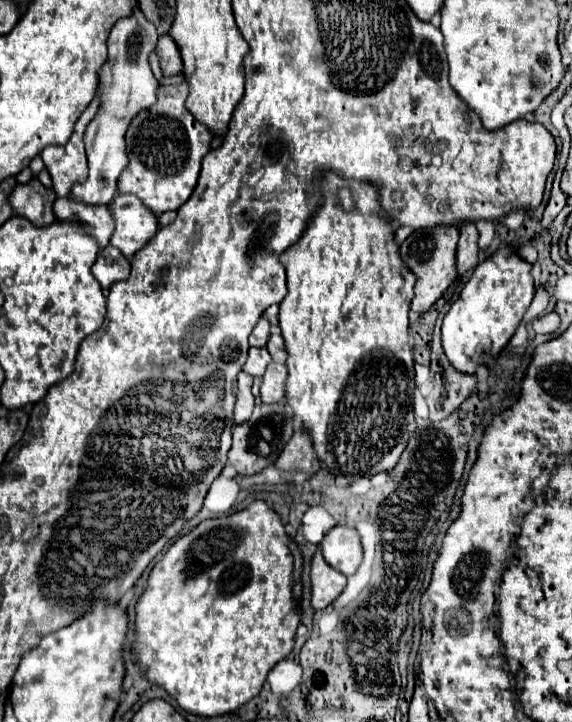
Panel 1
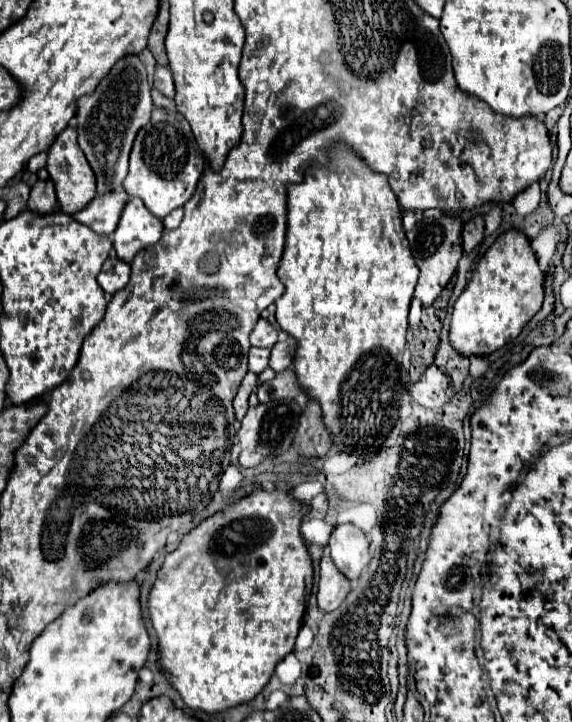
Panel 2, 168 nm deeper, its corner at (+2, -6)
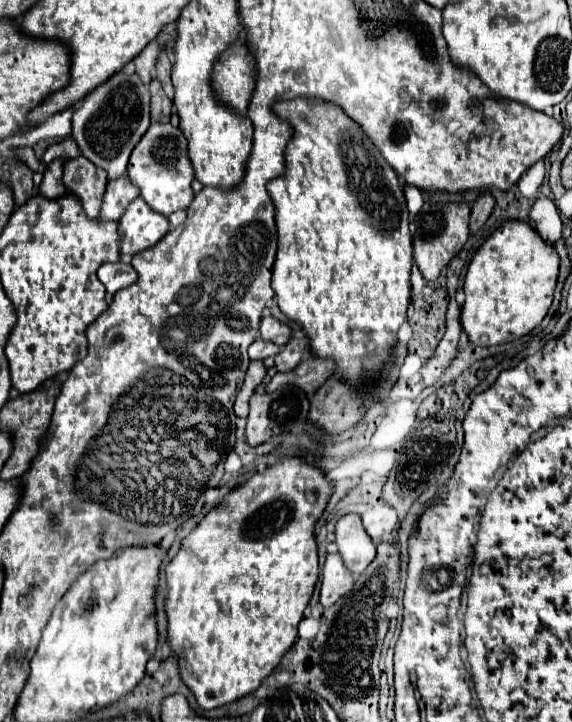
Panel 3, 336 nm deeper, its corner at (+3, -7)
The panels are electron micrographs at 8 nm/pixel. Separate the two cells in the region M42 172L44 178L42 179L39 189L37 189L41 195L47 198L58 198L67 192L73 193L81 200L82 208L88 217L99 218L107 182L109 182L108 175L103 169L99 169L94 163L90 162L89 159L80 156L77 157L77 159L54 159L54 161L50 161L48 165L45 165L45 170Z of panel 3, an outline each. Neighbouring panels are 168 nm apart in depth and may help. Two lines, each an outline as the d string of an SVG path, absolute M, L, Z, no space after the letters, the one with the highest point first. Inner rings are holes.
M80 156L66 159L63 167L63 183L67 192L79 197L86 215L91 218L99 218L106 192L108 175L90 162L89 159Z
M58 158L45 165L45 170L42 171L44 178L39 189L37 189L44 197L58 198L67 193L67 188L65 187L65 183L63 183L65 160L64 158Z

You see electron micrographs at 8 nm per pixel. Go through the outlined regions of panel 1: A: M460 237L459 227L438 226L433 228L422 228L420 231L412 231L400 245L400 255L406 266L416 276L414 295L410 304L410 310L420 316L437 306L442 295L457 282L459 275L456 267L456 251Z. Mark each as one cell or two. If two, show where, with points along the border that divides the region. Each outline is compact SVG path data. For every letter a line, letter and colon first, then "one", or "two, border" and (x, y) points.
A: one

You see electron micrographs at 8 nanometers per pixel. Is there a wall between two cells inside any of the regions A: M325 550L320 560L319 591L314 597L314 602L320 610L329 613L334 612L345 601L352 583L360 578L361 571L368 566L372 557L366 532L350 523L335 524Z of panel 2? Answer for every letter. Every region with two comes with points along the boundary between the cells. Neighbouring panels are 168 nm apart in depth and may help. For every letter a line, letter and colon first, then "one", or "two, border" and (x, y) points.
A: two, border (326, 551), (333, 565), (351, 583)

